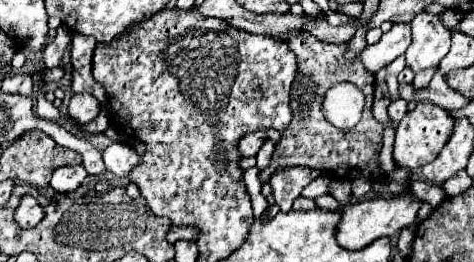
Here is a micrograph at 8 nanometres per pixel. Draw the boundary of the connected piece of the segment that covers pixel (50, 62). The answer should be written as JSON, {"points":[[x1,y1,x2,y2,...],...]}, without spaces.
{"points":[[60,25,56,29,56,37,52,43,48,43,48,47,44,49,44,65,46,69,54,69,56,65,60,65,60,59,62,59,62,53,68,49,70,45,70,33,64,29,64,25]]}

